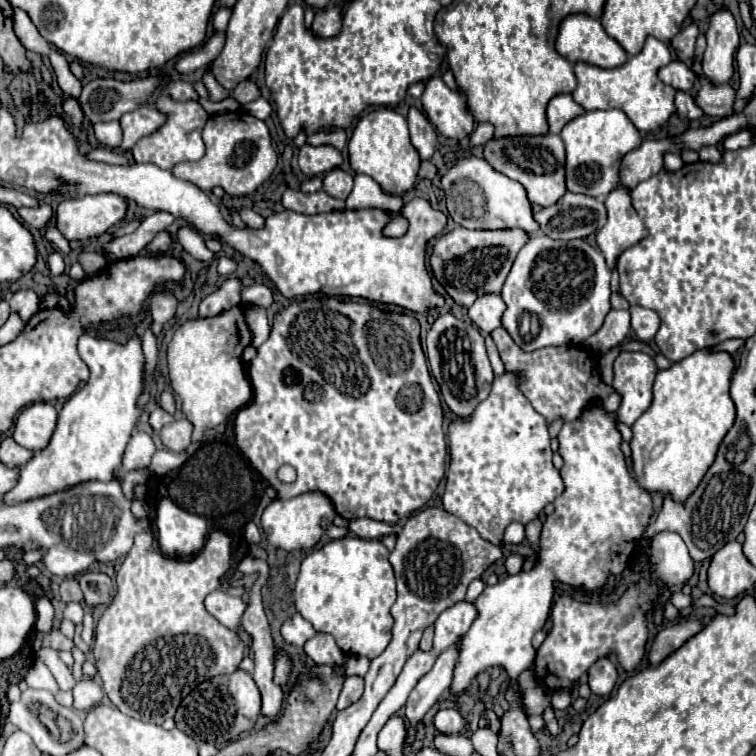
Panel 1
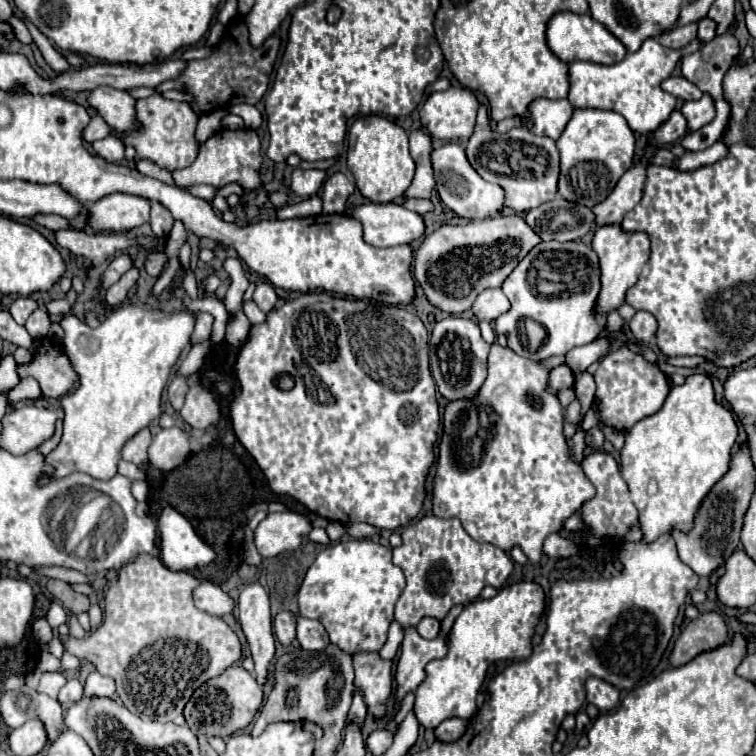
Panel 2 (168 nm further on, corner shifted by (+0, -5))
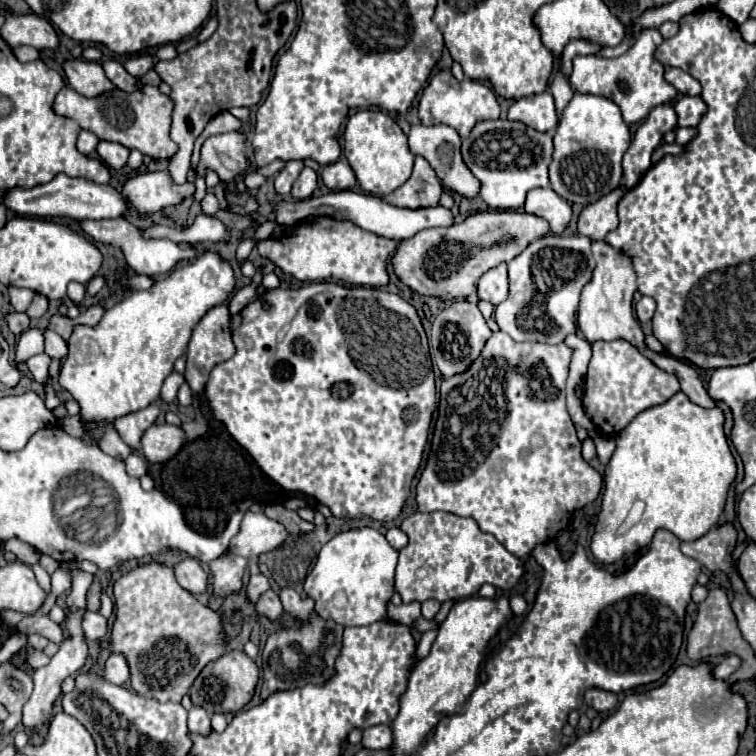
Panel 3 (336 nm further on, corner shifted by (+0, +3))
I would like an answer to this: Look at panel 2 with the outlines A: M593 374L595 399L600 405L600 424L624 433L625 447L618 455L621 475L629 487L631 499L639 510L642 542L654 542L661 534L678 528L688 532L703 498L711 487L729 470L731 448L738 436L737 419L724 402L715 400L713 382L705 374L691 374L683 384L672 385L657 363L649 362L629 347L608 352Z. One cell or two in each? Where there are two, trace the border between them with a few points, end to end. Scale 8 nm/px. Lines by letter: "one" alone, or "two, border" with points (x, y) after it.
A: two, border (672, 385), (668, 389), (668, 393), (660, 407), (637, 421), (624, 433)

